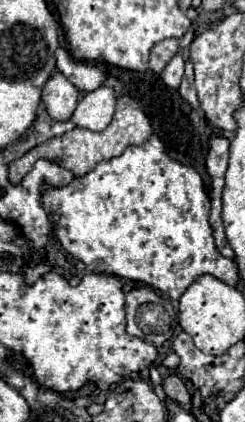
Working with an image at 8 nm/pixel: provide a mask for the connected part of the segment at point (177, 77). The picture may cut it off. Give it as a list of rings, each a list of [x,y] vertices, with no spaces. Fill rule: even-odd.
[[[176,54],[168,66],[161,73],[162,81],[169,87],[178,89],[184,75],[185,61],[180,54]]]

